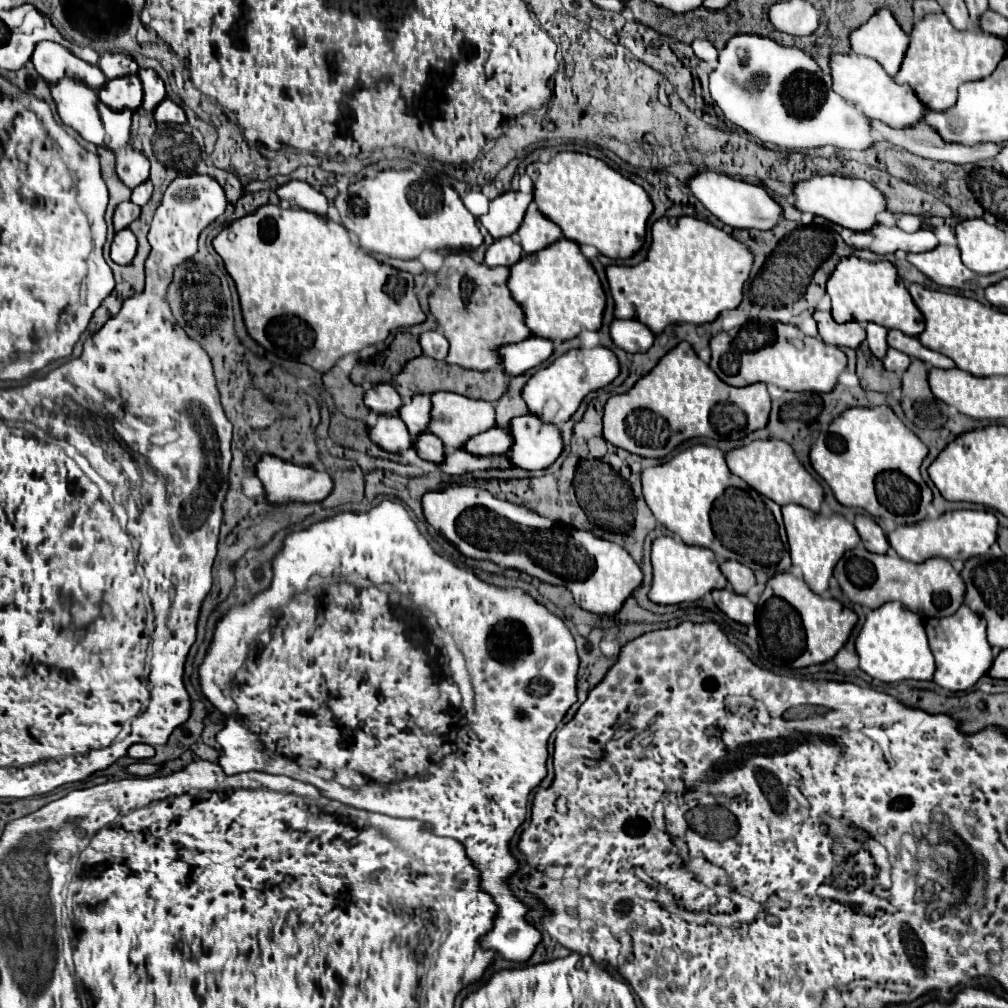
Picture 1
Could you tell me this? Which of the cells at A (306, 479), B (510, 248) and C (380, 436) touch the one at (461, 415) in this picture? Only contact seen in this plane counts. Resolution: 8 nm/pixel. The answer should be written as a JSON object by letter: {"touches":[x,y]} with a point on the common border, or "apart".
{"A":"apart","B":"apart","C":"apart"}

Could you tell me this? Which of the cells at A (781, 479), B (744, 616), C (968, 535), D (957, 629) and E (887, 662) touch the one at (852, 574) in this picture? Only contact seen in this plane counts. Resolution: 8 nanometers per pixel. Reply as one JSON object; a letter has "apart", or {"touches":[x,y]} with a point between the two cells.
{"A":"apart","B":"apart","C":{"touches":[923,560]},"D":{"touches":[944,616]},"E":{"touches":[902,604]}}

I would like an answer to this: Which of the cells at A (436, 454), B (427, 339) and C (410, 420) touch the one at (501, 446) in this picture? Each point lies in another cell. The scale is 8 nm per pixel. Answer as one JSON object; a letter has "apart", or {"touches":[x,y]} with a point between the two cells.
{"A":"apart","B":"apart","C":"apart"}

